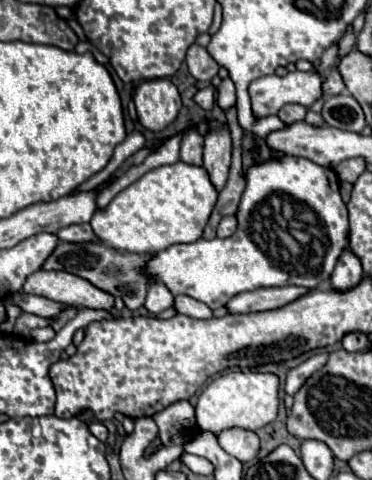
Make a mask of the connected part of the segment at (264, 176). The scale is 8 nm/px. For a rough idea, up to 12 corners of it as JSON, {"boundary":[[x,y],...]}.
{"boundary":[[256,163],[226,239],[178,243],[148,275],[210,309],[316,289],[348,247],[332,169]]}

